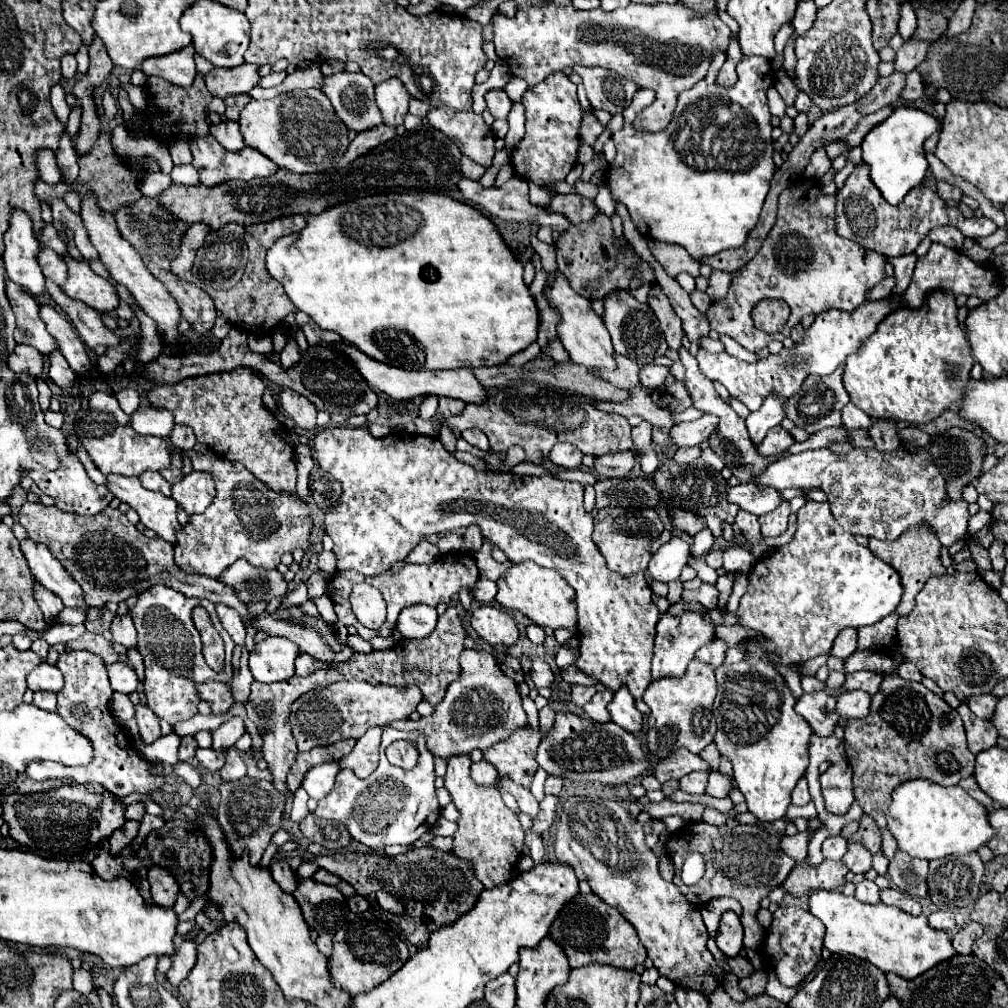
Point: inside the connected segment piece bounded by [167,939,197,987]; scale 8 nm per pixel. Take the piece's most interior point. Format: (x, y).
(184, 959)

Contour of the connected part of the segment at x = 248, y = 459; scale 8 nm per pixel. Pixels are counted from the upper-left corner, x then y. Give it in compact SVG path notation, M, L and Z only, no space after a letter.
M239 367L239 369L231 369L231 371L185 379L183 383L177 383L173 387L157 387L155 385L149 391L149 401L151 401L151 405L155 405L159 409L169 409L175 415L175 423L191 425L199 443L211 447L219 455L225 455L229 461L243 463L257 479L271 485L271 489L295 489L295 481L297 481L295 449L289 443L285 443L287 429L275 419L273 413L265 411L263 401L261 401L263 393L265 393L265 383L263 383L261 375L251 367Z

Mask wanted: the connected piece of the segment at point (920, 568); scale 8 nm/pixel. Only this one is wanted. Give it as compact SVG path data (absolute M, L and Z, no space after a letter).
M927 523L923 525L915 525L915 527L909 527L899 539L895 541L879 541L875 537L869 539L869 549L881 557L883 561L887 561L891 567L895 567L901 575L901 581L903 581L903 601L899 603L899 609L897 613L899 615L907 615L911 613L911 609L915 607L915 595L921 591L921 587L925 585L927 577L933 577L933 575L943 575L945 573L945 567L941 565L939 561L939 553L941 553L941 543L935 535L935 529Z

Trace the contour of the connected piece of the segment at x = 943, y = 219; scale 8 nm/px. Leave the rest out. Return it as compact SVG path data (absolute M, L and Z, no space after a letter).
M865 163L855 165L853 173L845 179L843 187L837 191L837 211L835 225L837 235L851 239L853 243L877 251L883 257L901 257L915 251L923 237L935 227L941 225L957 227L965 237L987 237L997 231L997 225L987 217L971 217L965 219L957 207L947 207L945 201L927 185L911 191L899 205L891 205L883 199L875 183L871 181L869 169Z

